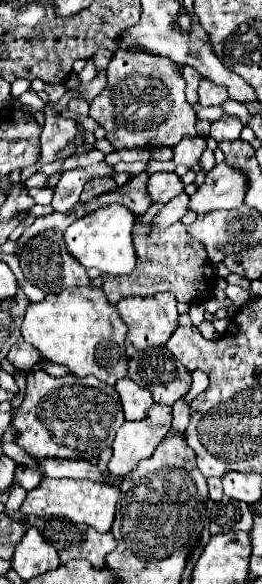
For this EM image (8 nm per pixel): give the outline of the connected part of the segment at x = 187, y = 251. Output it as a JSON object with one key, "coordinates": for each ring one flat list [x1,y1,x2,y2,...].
{"coordinates":[[179,221,169,225,167,229,159,229,155,223,135,223,133,227,133,243,137,249,137,265,131,275,115,277,103,275,103,291,109,303,119,303,123,297,131,295,151,295,159,291,171,291,177,303,201,305,211,295,213,285,203,287,207,277,217,277,213,265,207,259,207,251,203,243,195,237,187,235,187,227]]}

